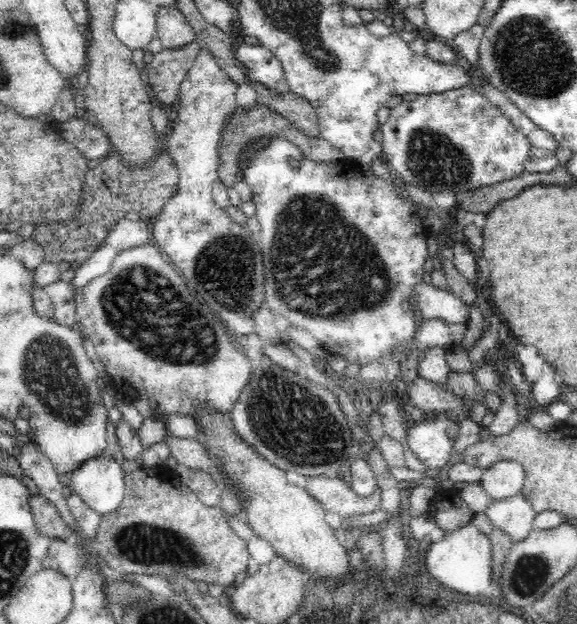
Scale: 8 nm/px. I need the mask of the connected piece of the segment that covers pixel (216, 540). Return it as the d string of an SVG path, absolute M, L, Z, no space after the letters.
M164 465L148 468L141 466L125 474L125 497L121 505L107 515L100 515L94 549L106 564L121 574L151 575L167 577L169 574L187 576L195 583L206 581L227 586L238 576L245 575L249 561L249 550L241 537L229 526L228 520L215 503L204 502L197 494L180 483L179 479Z

